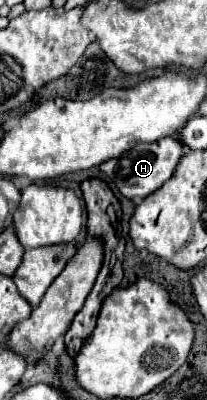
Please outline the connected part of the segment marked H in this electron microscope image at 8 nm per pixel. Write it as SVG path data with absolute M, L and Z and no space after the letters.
M167 136L167 138L161 138L151 144L137 144L135 148L125 152L121 158L113 158L109 162L103 162L101 172L105 174L105 178L111 184L115 184L119 188L119 192L125 198L129 198L129 200L145 198L147 194L155 192L163 182L167 182L173 176L175 166L183 158L183 154L185 154L185 146L177 138Z

